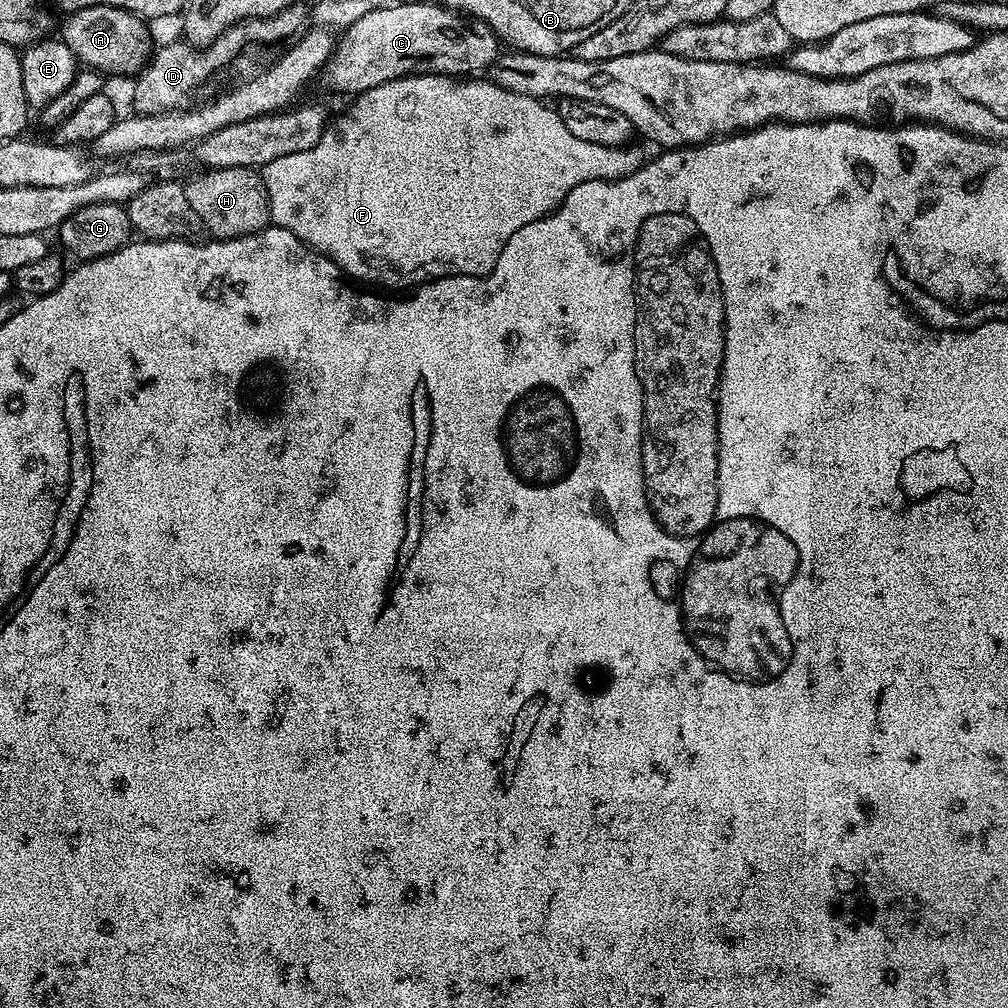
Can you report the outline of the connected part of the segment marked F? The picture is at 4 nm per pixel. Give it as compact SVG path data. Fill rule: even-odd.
M403 76L397 80L386 82L382 86L374 86L370 90L361 92L353 100L356 101L337 120L335 117L328 127L324 129L324 133L318 138L318 142L314 147L310 150L302 150L298 154L286 154L286 158L274 158L274 162L264 165L262 175L268 201L270 202L271 223L275 227L290 230L290 234L294 234L304 244L307 244L312 251L320 252L323 256L330 257L343 270L345 276L353 281L367 282L372 286L383 286L388 290L407 290L415 285L427 284L428 281L437 280L443 276L489 276L498 262L498 254L504 249L506 242L510 242L510 238L514 233L522 230L522 226L526 226L535 220L541 220L542 217L547 216L550 212L555 212L566 198L566 194L570 194L570 190L574 190L574 186L582 186L582 182L594 182L595 180L617 180L638 171L646 163L646 155L644 156L643 148L645 145L643 143L640 143L640 145L636 144L637 142L632 142L627 146L615 148L614 146L598 146L594 142L582 142L582 138L574 138L574 134L570 134L570 130L566 130L559 111L555 107L547 108L547 103L544 100L536 100L533 96L523 96L522 94L514 94L510 90L502 90L502 86L492 83L487 78L468 78L461 82L459 79L451 76Z

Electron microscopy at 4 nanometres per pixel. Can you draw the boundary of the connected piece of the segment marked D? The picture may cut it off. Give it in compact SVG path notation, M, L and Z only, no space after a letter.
M294 2L278 10L278 14L273 16L263 16L260 20L243 20L241 24L230 26L217 40L212 40L201 48L187 42L168 44L165 48L157 47L151 53L148 63L135 77L137 80L132 88L131 111L141 116L152 116L156 112L191 109L205 99L203 96L208 92L208 83L223 68L230 67L247 50L248 44L272 44L283 36L295 37L305 31L309 22L309 5Z

